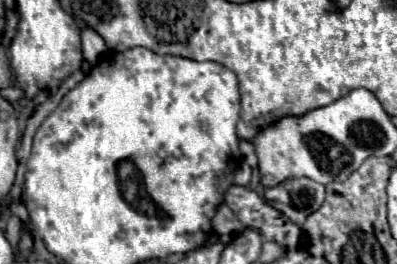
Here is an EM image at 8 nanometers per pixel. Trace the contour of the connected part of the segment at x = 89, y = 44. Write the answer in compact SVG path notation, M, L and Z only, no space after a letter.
M78 22L80 30L82 30L82 52L84 52L84 58L90 62L90 64L98 64L100 58L104 56L106 52L106 44L104 40L88 26L84 26L82 22Z

